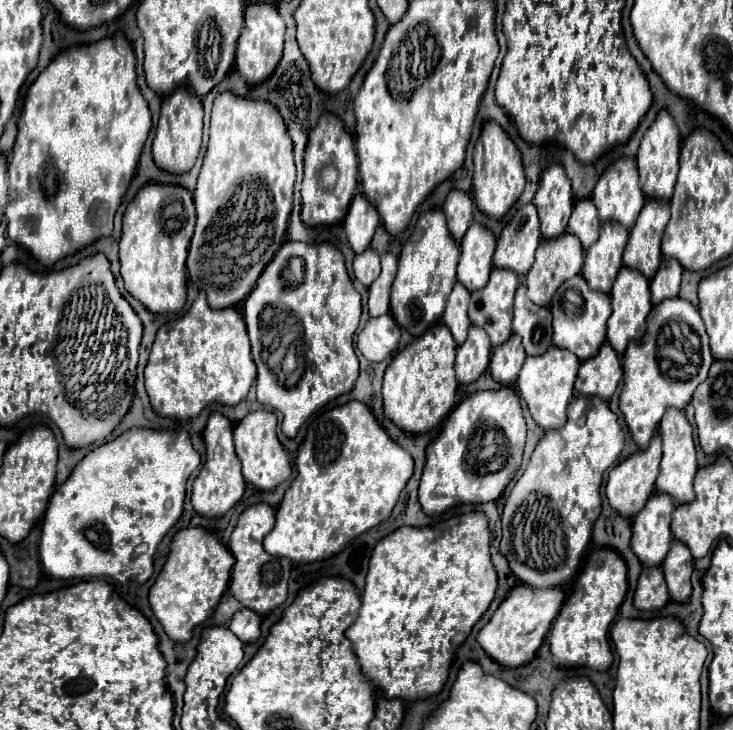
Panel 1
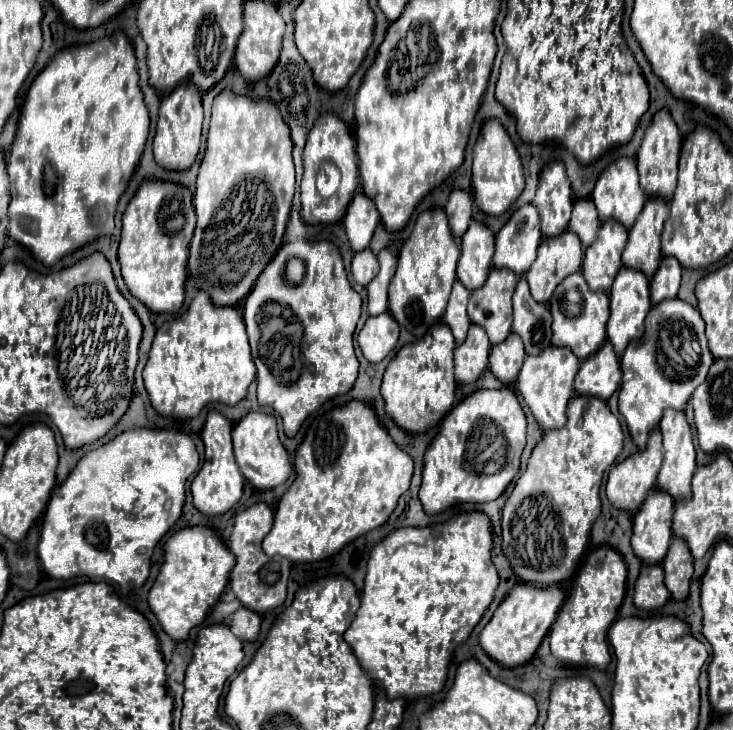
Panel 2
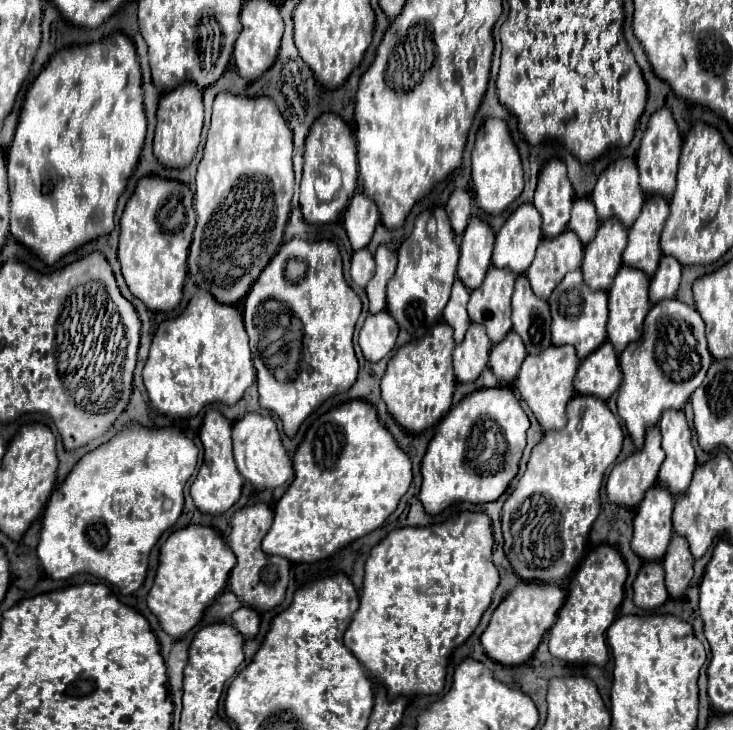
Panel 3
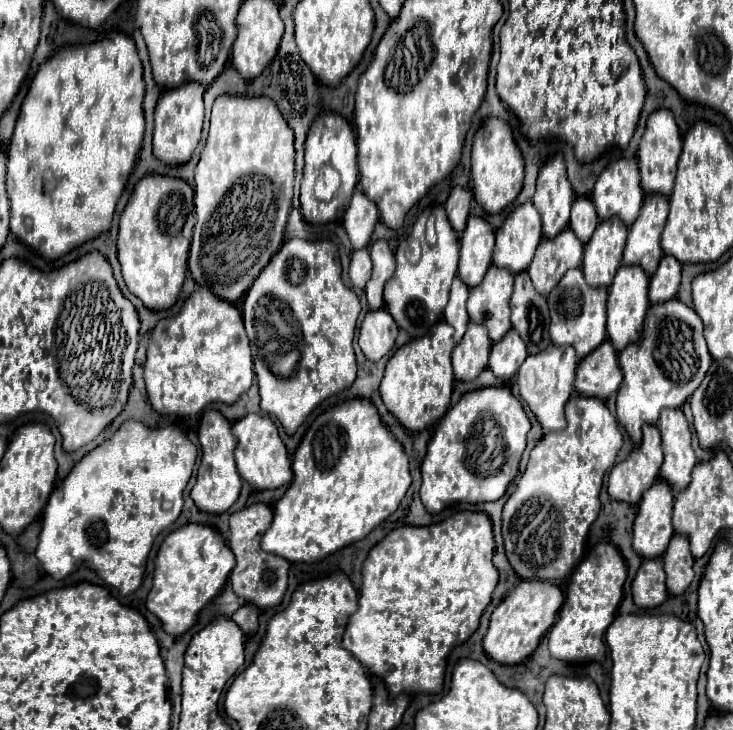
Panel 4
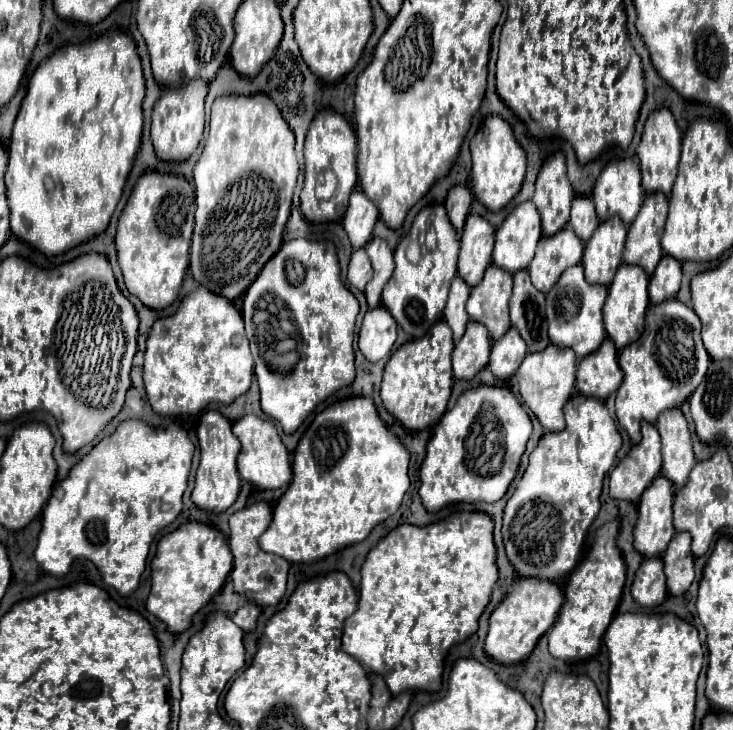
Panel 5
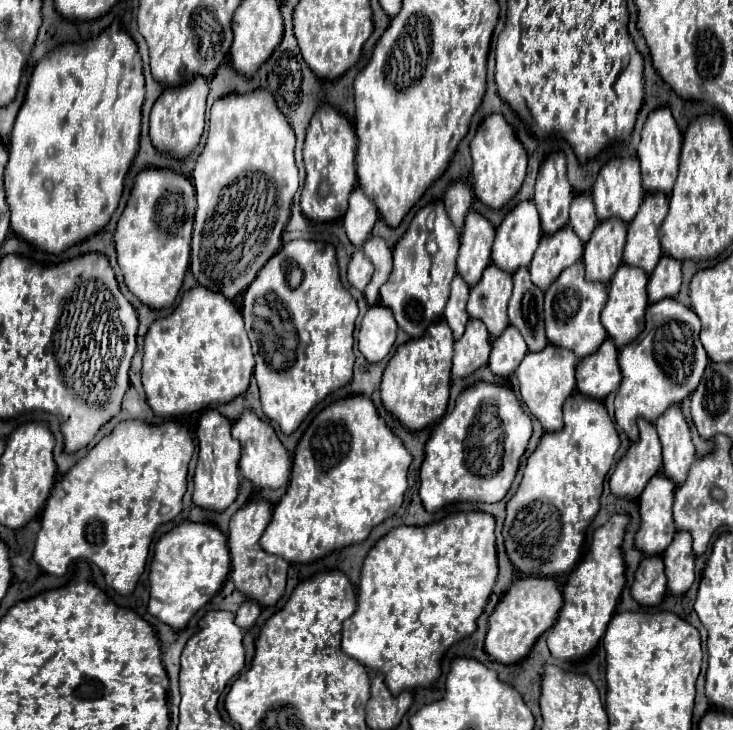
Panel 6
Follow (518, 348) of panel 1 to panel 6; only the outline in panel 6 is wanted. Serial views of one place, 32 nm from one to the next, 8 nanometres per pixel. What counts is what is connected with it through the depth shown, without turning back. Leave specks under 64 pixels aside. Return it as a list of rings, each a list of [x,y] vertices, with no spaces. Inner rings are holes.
[[[508,326],[494,342],[492,342],[492,352],[490,352],[490,370],[496,376],[512,376],[514,370],[518,368],[520,360],[526,356],[528,348],[524,338],[514,326]]]

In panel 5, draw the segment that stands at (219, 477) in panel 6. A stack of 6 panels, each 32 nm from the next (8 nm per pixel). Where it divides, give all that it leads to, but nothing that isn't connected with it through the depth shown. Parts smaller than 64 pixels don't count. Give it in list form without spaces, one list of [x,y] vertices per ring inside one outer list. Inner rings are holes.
[[[206,410],[202,414],[196,436],[200,442],[200,464],[196,470],[192,502],[208,512],[224,512],[234,504],[240,492],[240,474],[236,464],[240,444],[236,436],[230,432],[230,422],[218,410]]]

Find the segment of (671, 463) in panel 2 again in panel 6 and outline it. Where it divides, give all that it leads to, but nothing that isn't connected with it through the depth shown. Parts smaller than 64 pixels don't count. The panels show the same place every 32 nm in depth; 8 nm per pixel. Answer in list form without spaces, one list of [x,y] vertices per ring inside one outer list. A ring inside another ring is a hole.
[[[680,406],[668,408],[658,420],[656,430],[662,440],[662,454],[664,454],[664,468],[662,472],[674,480],[676,484],[686,480],[688,468],[694,460],[694,444],[690,436],[690,428],[682,414]]]

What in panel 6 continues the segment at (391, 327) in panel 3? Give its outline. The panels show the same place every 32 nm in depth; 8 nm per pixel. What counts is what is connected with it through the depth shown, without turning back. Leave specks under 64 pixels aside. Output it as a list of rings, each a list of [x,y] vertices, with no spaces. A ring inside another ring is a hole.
[[[370,306],[358,330],[358,350],[368,362],[380,362],[394,346],[396,330],[396,320],[386,306]]]

